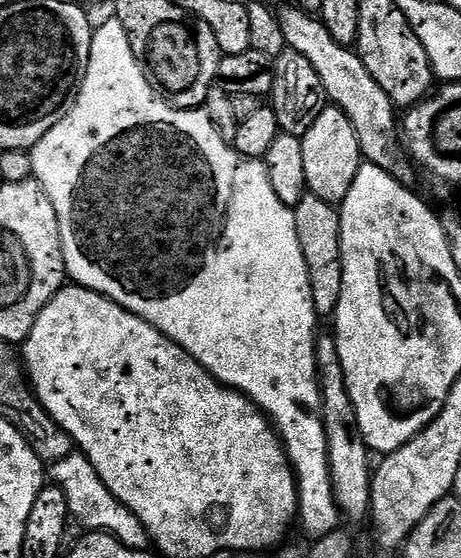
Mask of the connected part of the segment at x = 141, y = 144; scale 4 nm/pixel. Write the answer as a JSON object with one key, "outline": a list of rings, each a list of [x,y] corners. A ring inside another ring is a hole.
{"outline":[[[108,16],[101,26],[99,23],[93,29],[90,60],[84,68],[74,101],[67,107],[64,117],[58,120],[58,124],[54,124],[54,128],[50,128],[50,132],[46,132],[46,136],[42,136],[42,140],[38,140],[38,144],[32,147],[30,153],[35,181],[39,182],[46,192],[50,204],[54,204],[67,277],[75,285],[103,294],[139,321],[141,318],[142,321],[149,322],[154,329],[161,330],[167,341],[181,346],[198,365],[205,366],[216,381],[246,395],[255,406],[260,407],[270,419],[276,433],[280,435],[284,449],[288,452],[288,461],[296,473],[300,506],[298,520],[310,536],[309,539],[316,541],[339,529],[342,515],[333,496],[324,420],[322,418],[316,422],[316,391],[321,389],[321,380],[316,367],[318,317],[314,300],[311,299],[310,276],[307,274],[306,260],[303,258],[302,246],[295,230],[293,207],[284,206],[282,200],[275,195],[265,163],[242,157],[235,148],[222,140],[222,136],[215,130],[214,124],[203,109],[179,110],[177,106],[168,105],[149,82],[144,67],[130,48],[126,28],[122,28],[115,16]]]}

